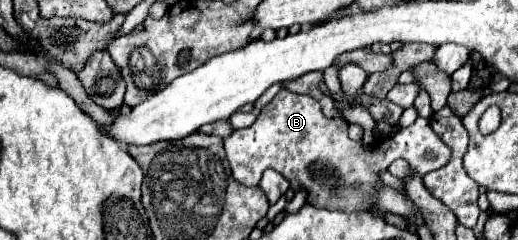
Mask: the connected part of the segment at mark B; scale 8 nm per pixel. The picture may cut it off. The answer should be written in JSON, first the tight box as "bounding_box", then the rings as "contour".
{"bounding_box":[224,91,450,211],"contour":[[[280,91],[250,127],[224,137],[224,149],[232,175],[242,185],[258,185],[262,171],[274,169],[290,181],[294,191],[306,189],[308,203],[340,211],[370,209],[370,197],[376,193],[374,187],[382,185],[378,171],[388,169],[396,159],[406,159],[422,175],[442,167],[450,159],[450,149],[422,117],[414,125],[398,129],[396,135],[380,141],[376,149],[364,149],[362,143],[348,137],[346,119],[328,119],[316,99],[292,91]]]}

